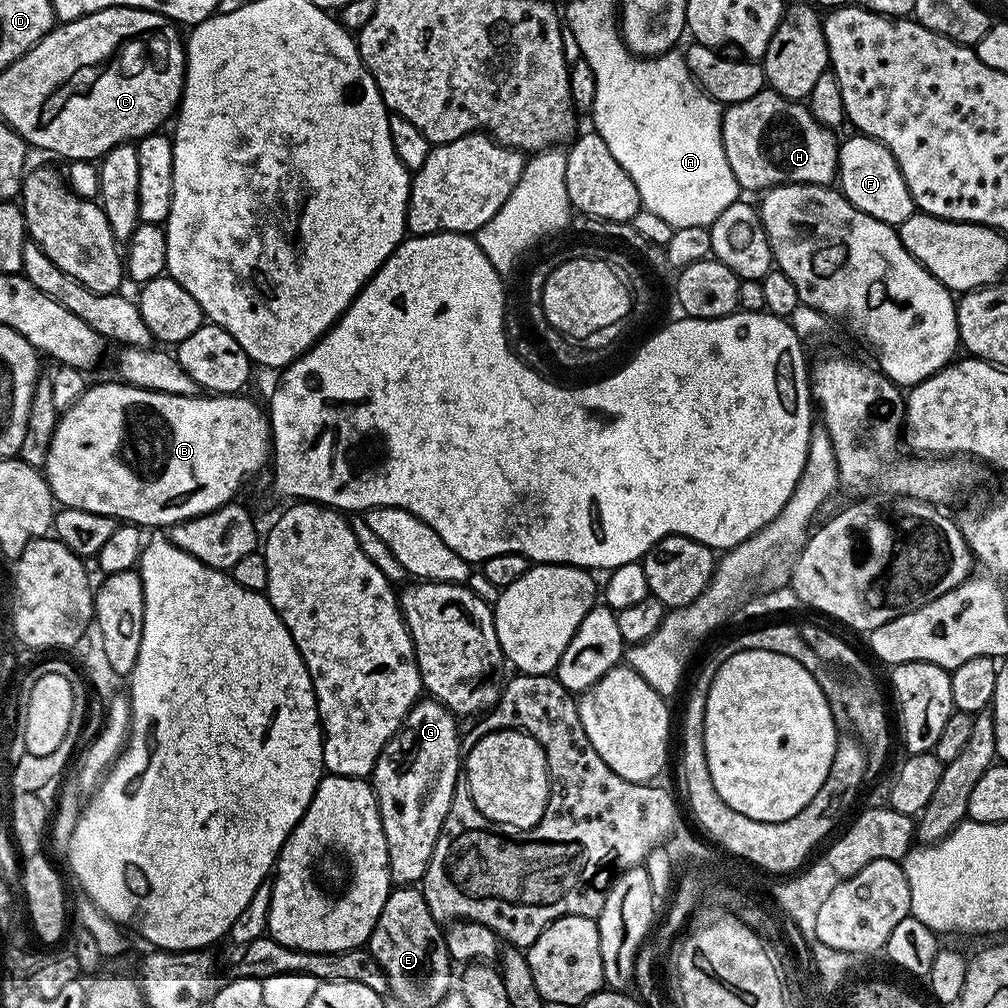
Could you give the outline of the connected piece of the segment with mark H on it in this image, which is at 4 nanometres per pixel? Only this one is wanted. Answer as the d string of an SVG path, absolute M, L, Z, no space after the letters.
M765 90L754 94L754 98L746 98L746 102L729 104L722 112L722 146L726 150L726 162L730 162L730 170L734 170L734 178L739 182L741 189L748 188L755 194L763 193L765 190L778 186L779 184L823 184L831 185L837 179L836 167L838 166L838 140L835 140L833 129L823 128L816 119L810 114L807 103L798 100L788 100L782 94L771 90Z

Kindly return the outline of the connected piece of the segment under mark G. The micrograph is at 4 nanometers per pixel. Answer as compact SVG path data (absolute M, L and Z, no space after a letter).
M417 700L416 705L409 710L403 726L390 738L390 742L386 742L382 754L378 754L378 762L372 767L370 783L376 791L382 830L386 834L388 869L397 885L412 886L423 881L434 854L434 846L438 842L438 834L444 830L446 814L450 810L456 783L462 774L462 728L460 732L456 723L458 720L454 713L437 700Z

